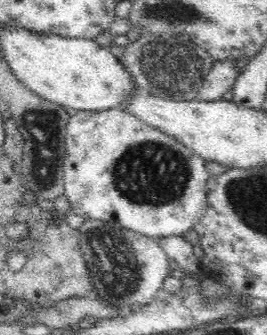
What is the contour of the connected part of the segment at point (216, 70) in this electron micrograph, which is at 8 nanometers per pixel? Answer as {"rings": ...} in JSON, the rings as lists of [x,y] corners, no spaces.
{"rings":[[[235,60],[214,61],[194,99],[199,101],[221,100],[225,93],[232,89],[239,75],[235,62]]]}

